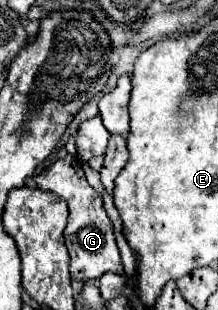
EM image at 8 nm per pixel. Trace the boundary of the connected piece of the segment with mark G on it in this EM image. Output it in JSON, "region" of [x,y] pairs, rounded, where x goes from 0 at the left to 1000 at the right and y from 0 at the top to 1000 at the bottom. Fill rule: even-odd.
{"region":[[[353,503],[271,510],[243,535],[206,542],[179,568],[161,568],[170,606],[206,619],[243,619],[298,639],[317,665],[317,716],[298,735],[298,787],[326,826],[326,897],[335,903],[427,903],[463,897],[482,877],[564,884],[564,845],[546,826],[546,800],[528,781],[518,716],[500,710],[463,632],[399,594],[372,516]]]}

